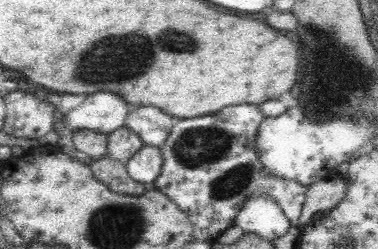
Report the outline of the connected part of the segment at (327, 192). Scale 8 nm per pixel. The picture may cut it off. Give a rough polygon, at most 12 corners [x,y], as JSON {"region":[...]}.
{"region":[[320,180],[308,186],[300,230],[316,212],[334,208],[346,196],[348,182]]}

